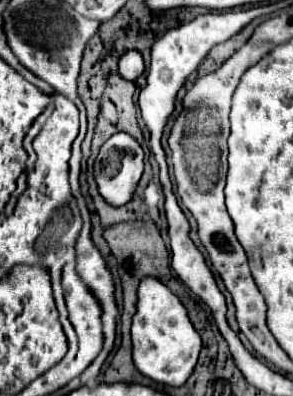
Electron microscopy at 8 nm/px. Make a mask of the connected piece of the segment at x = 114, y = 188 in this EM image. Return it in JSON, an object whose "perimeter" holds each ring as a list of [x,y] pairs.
{"perimeter":[[[128,133],[112,135],[102,145],[102,149],[94,161],[94,179],[98,183],[98,193],[112,207],[122,207],[122,205],[132,201],[134,189],[138,187],[142,173],[144,173],[144,151],[138,145],[138,141],[132,139]]]}

